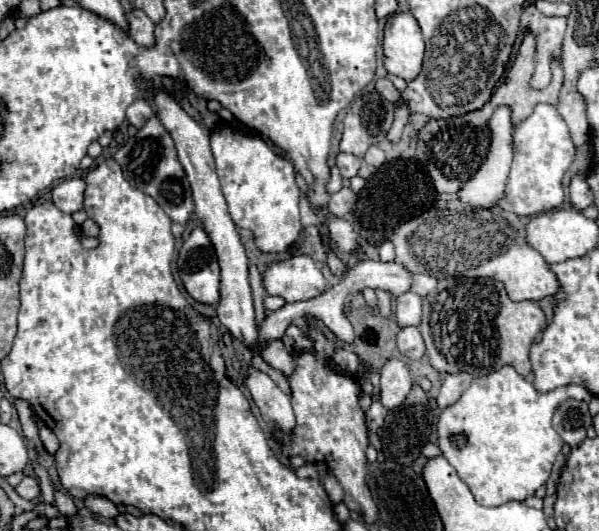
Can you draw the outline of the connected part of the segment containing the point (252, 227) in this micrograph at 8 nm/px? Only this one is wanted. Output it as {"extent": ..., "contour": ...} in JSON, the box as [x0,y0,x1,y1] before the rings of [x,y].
{"extent":[210,126,302,254],"contour":[[[216,126],[210,134],[210,146],[234,224],[254,234],[254,244],[260,252],[278,254],[288,250],[302,232],[294,164],[278,156],[262,136],[238,134],[230,126]]]}

